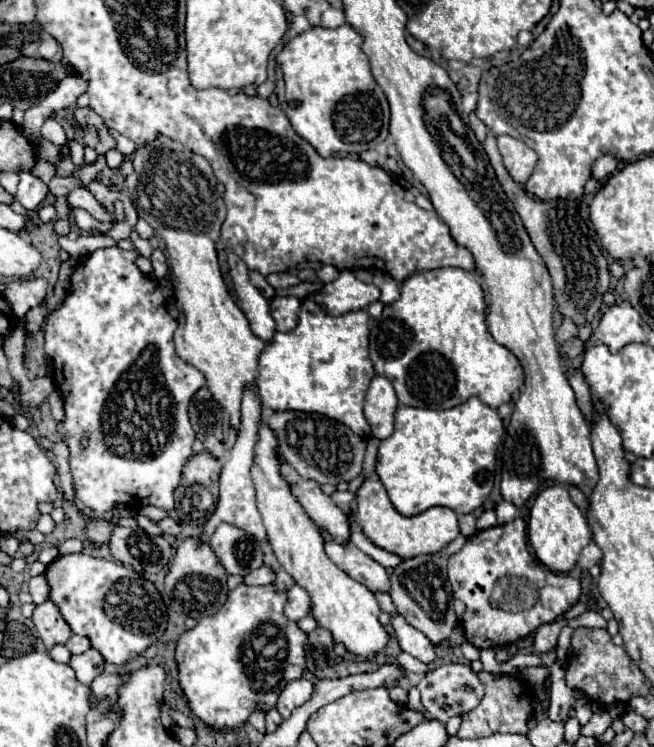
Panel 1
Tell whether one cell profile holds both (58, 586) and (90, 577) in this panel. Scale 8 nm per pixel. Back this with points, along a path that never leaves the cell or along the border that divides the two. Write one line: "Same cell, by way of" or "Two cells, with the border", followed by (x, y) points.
Same cell, by way of (69, 583)

